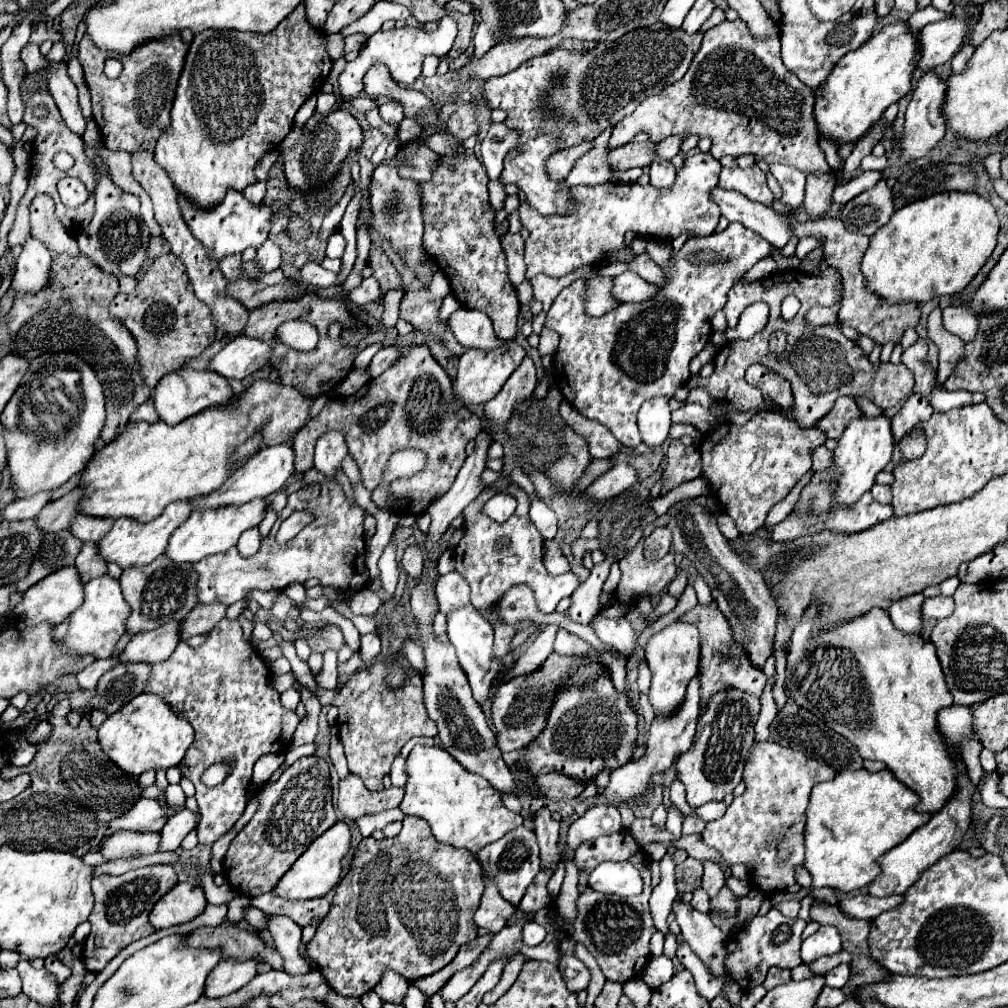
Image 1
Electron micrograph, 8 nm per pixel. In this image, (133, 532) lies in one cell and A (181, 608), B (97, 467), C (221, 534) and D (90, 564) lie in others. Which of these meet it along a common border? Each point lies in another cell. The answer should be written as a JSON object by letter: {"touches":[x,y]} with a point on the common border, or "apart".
{"A":{"touches":[143,565]},"B":{"touches":[154,517]},"C":{"touches":[173,532]},"D":{"touches":[99,554]}}

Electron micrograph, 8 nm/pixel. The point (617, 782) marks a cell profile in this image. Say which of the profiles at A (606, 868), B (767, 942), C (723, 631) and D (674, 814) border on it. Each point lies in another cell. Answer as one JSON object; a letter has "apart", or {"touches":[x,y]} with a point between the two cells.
{"A":"apart","B":"apart","C":{"touches":[699,694]},"D":"apart"}

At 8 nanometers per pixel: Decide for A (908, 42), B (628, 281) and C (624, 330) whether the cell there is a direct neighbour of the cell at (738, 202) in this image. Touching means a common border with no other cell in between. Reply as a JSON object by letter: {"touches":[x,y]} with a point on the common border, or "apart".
{"A":"apart","B":"apart","C":{"touches":[753,231]}}

